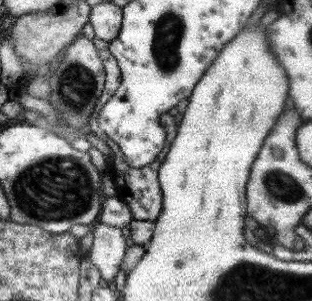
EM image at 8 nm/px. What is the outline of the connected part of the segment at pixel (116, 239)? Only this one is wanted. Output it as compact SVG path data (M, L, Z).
M98 222L93 229L93 245L89 251L90 261L102 272L104 284L112 281L118 274L118 267L124 259L126 241L120 227L110 227Z

